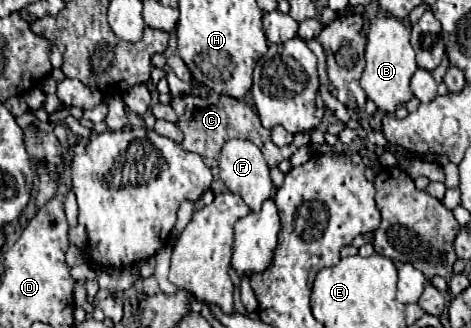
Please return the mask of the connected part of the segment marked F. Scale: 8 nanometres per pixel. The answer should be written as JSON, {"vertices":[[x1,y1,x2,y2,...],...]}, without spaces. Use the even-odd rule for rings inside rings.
{"vertices":[[232,139,222,147,222,155,220,155,220,179,224,181,224,185,240,195,244,199,244,203,252,209,252,211,260,211,260,205,270,199,274,195,274,183,270,179,270,167,264,161,262,151,252,143,252,141,244,141,244,139]]}

